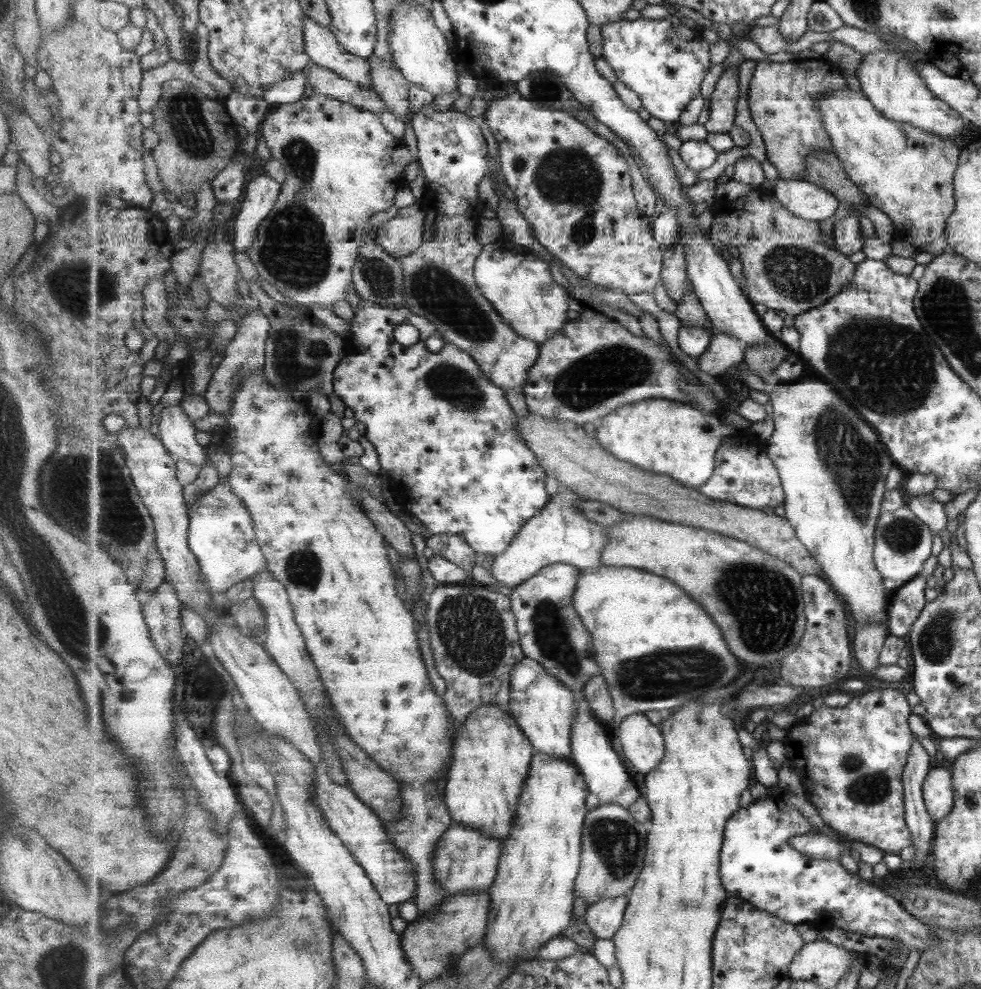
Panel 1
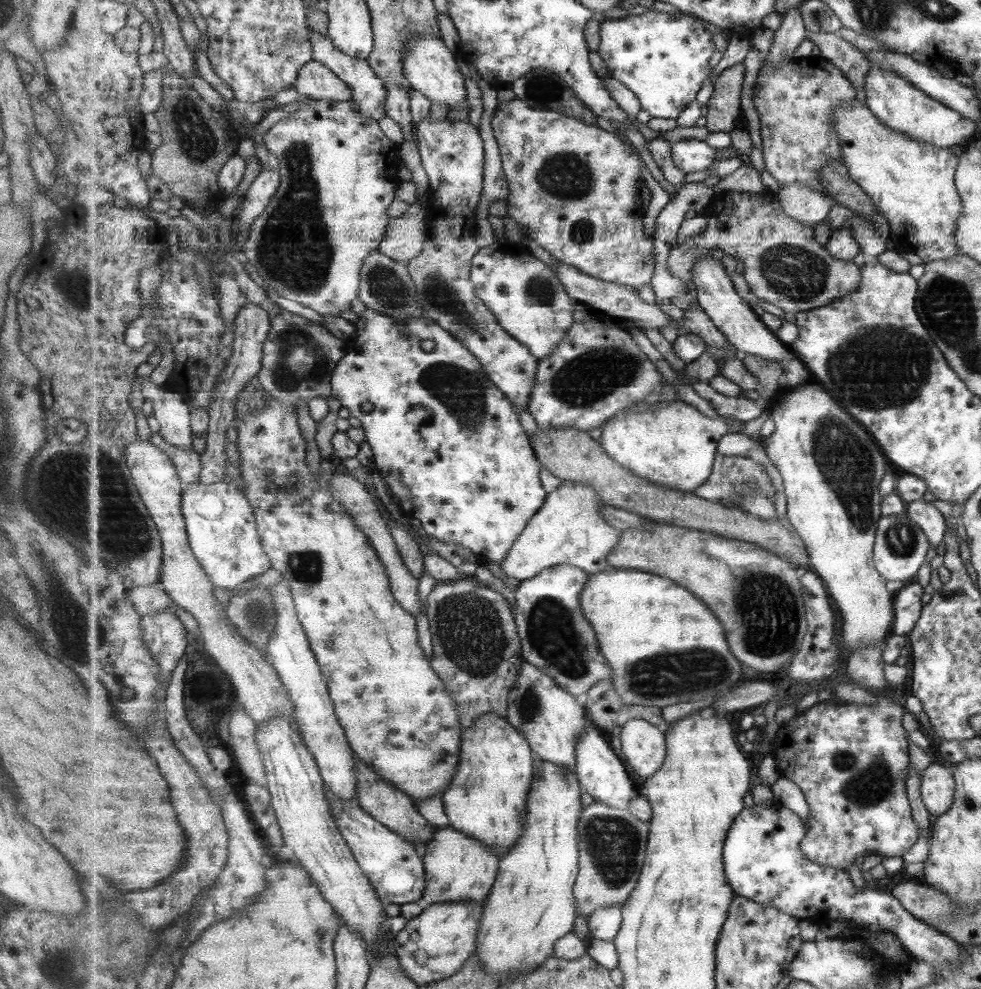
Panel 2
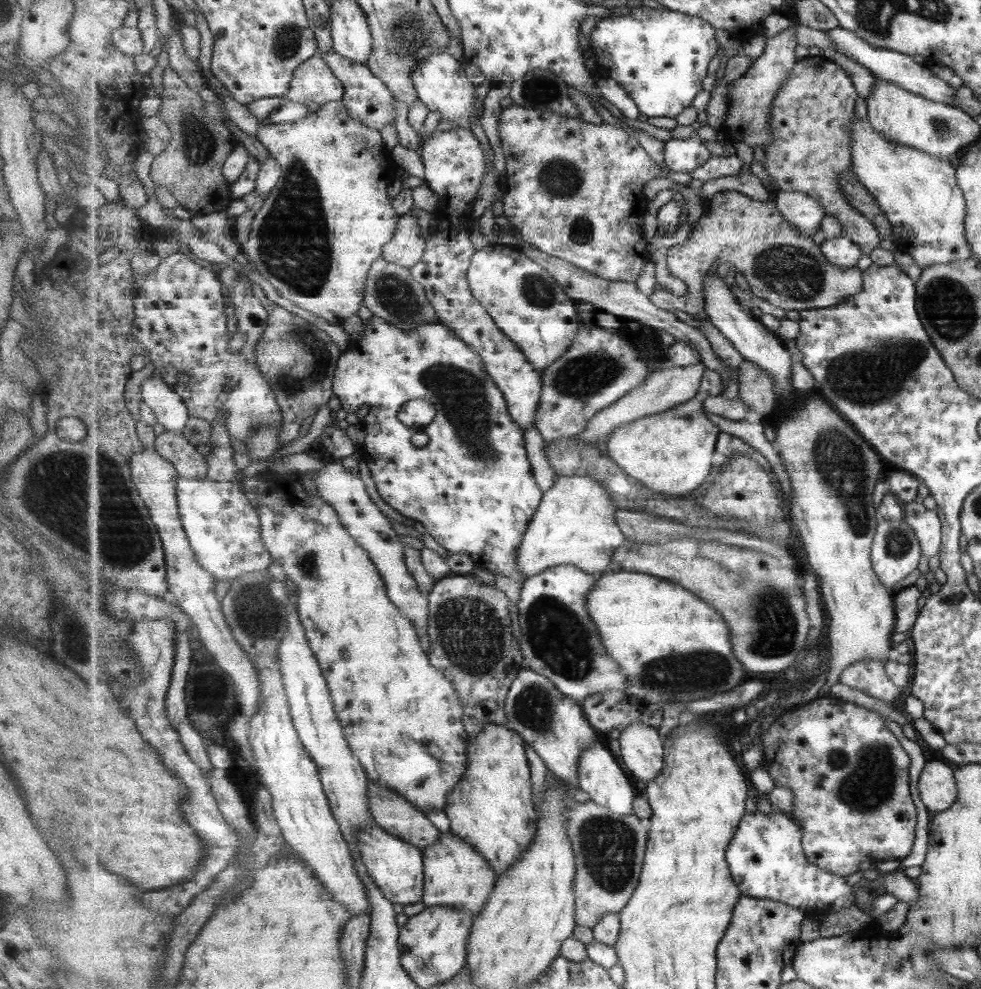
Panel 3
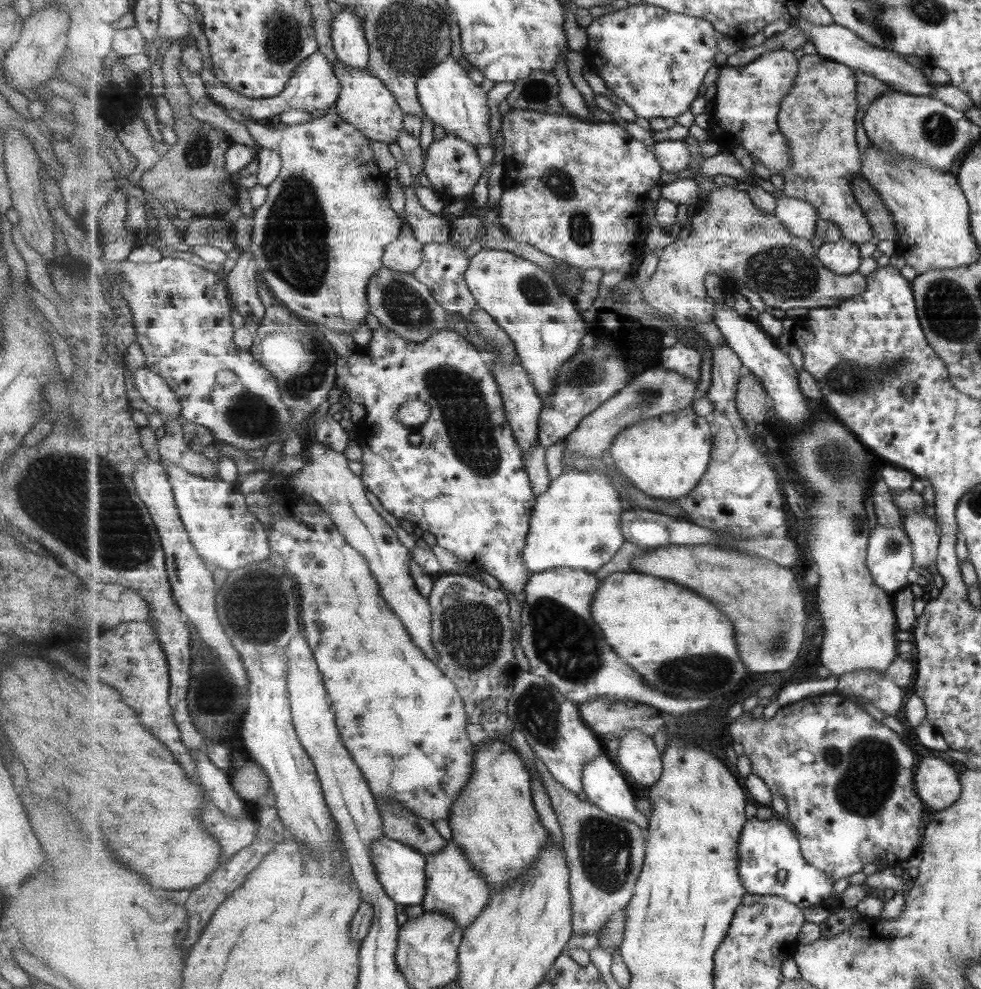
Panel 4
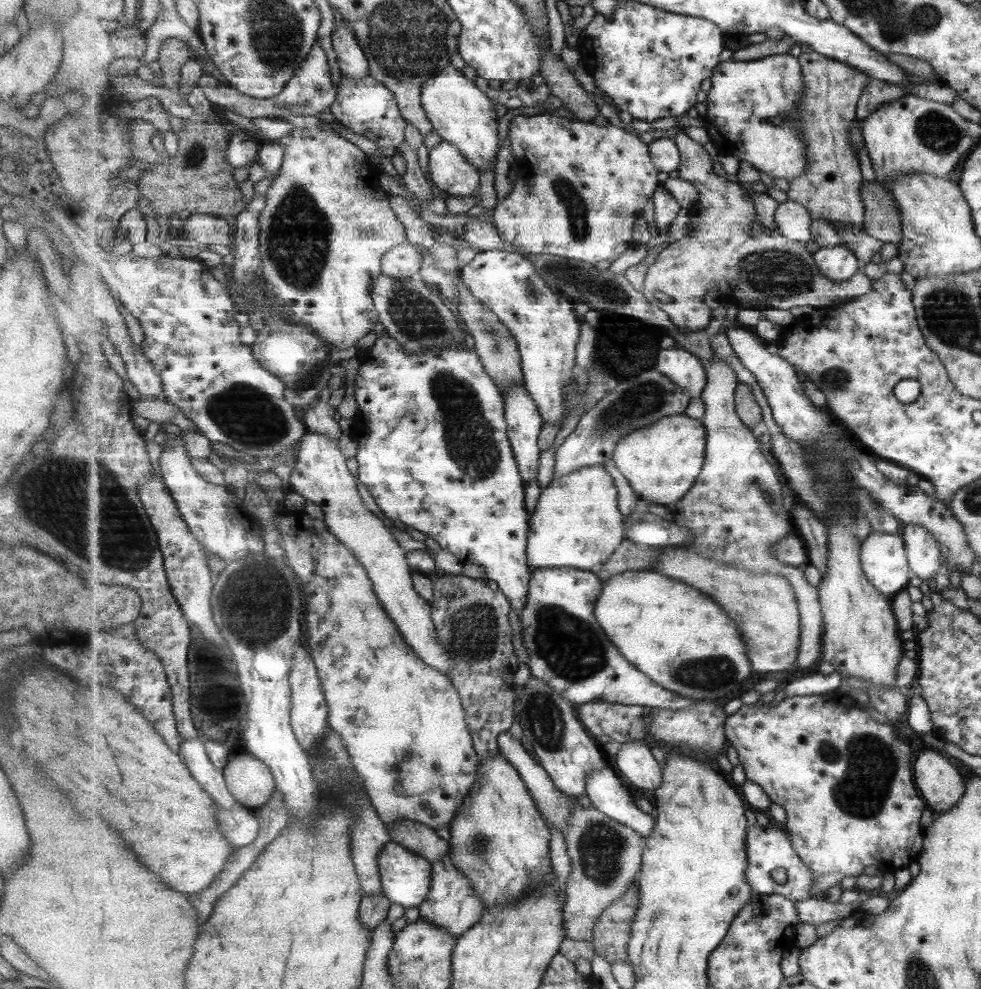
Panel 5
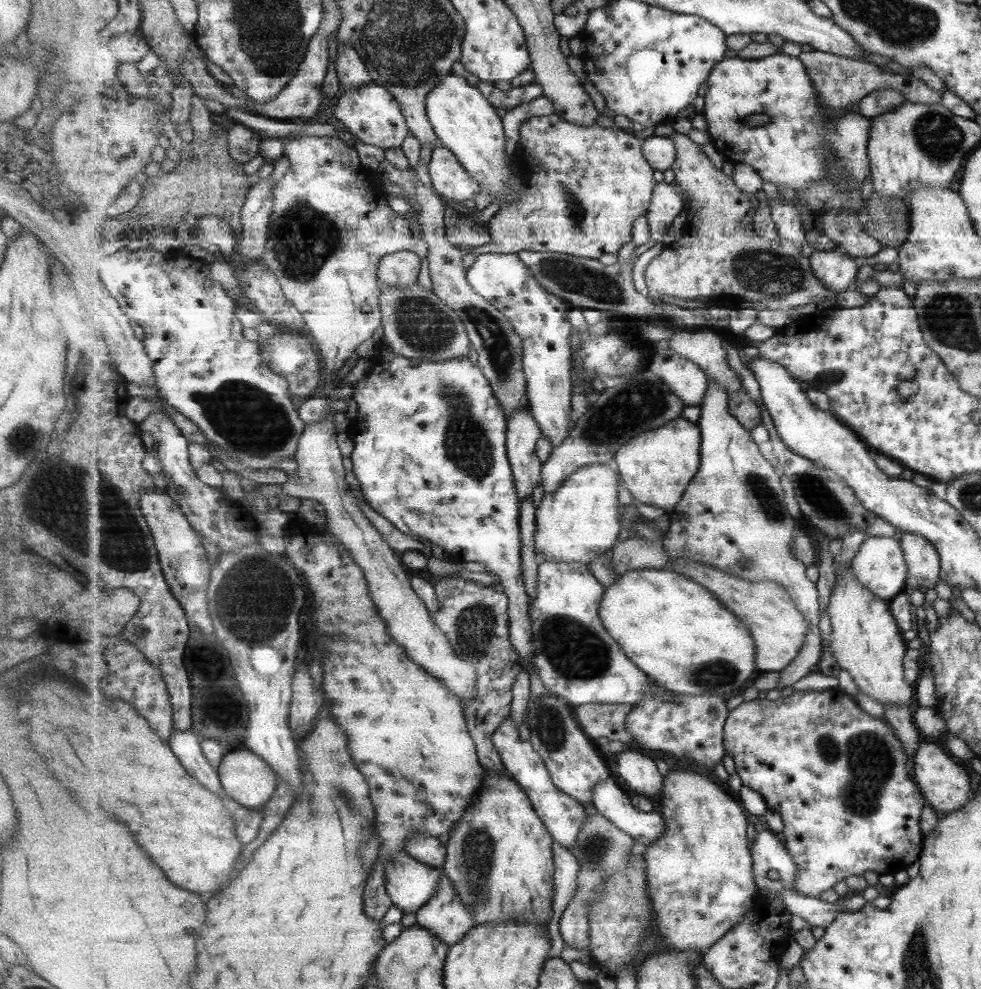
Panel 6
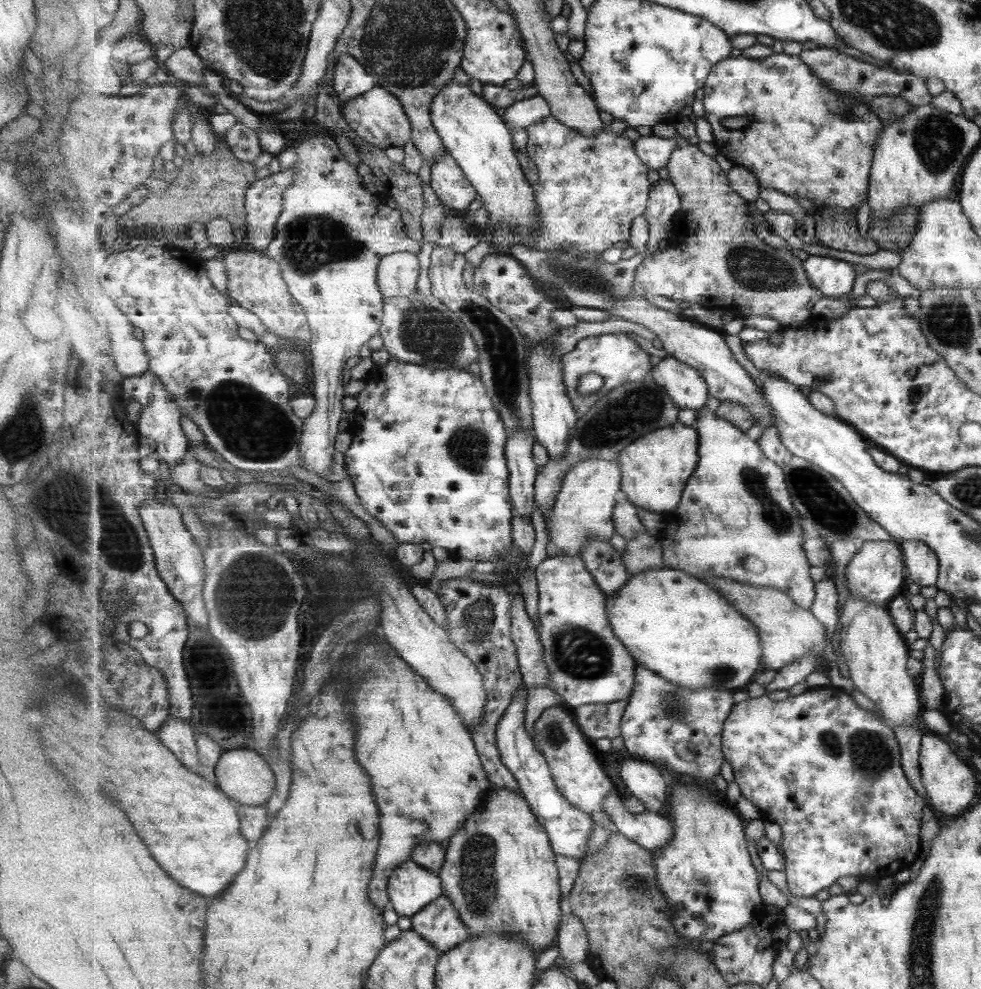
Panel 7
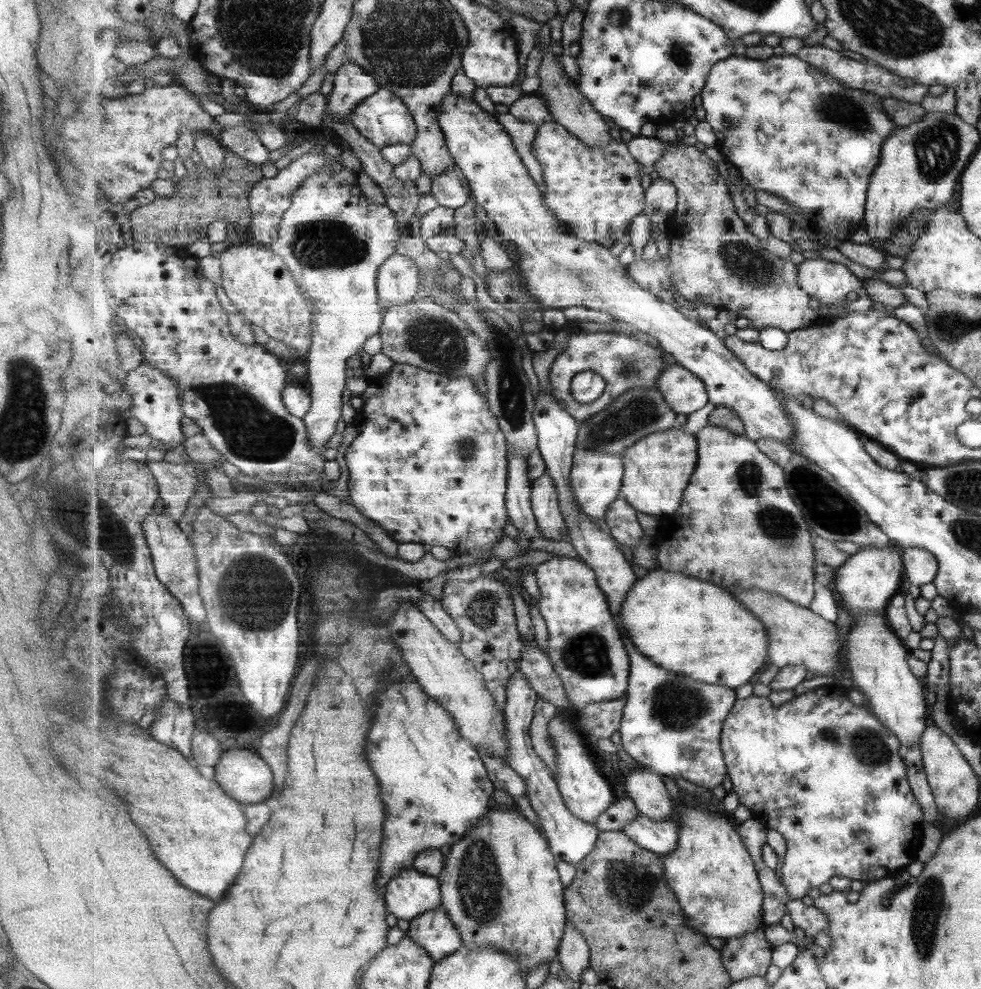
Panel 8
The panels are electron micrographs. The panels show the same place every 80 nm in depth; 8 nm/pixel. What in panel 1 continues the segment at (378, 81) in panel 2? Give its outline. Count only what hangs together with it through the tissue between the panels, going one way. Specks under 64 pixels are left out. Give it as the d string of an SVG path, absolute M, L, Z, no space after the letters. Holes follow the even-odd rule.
M311 16L305 19L305 40L313 65L328 68L360 86L373 85L369 60L347 52L330 28L321 26Z

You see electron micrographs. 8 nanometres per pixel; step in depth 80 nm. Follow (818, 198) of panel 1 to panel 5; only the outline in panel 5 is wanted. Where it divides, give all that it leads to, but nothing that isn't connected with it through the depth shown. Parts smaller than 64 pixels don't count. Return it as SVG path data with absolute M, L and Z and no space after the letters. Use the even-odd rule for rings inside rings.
M789 198L776 210L776 223L783 236L807 244L811 240L813 216L808 208Z

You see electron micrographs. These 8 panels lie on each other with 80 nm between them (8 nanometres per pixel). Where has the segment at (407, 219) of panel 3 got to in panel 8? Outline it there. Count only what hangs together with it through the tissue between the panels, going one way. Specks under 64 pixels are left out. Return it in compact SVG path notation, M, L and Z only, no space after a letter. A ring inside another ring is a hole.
M395 253L381 266L378 274L378 293L381 308L409 304L419 292L419 271L416 260Z

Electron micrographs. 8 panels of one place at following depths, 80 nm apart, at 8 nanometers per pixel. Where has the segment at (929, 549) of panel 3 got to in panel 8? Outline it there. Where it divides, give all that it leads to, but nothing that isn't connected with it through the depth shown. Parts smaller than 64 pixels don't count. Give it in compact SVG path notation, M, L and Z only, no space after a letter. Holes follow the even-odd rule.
M901 548L907 585L921 586L931 582L937 572L937 561L923 548Z

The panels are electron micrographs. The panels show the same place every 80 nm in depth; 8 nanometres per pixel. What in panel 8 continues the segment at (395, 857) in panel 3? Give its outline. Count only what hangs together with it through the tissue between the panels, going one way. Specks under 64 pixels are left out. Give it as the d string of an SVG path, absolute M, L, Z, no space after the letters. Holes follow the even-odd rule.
M410 866L387 884L385 900L389 913L409 923L442 905L441 882Z

